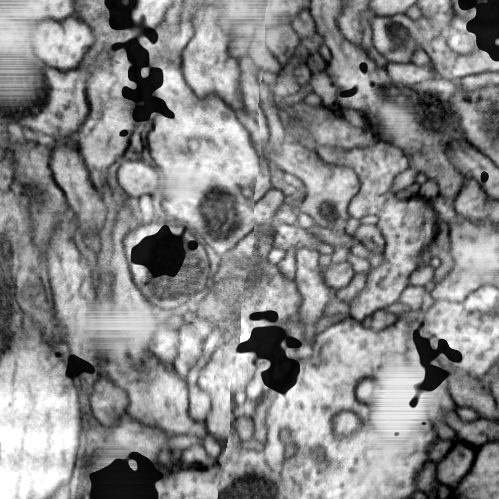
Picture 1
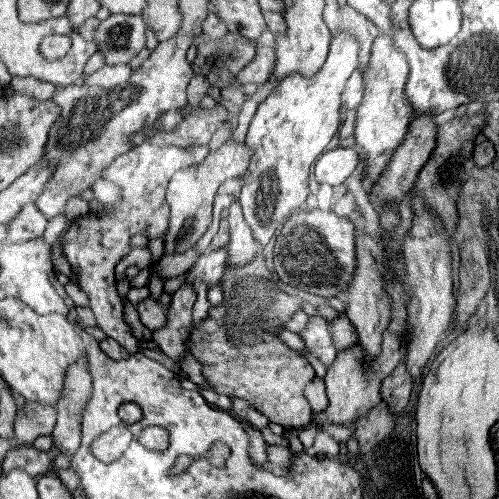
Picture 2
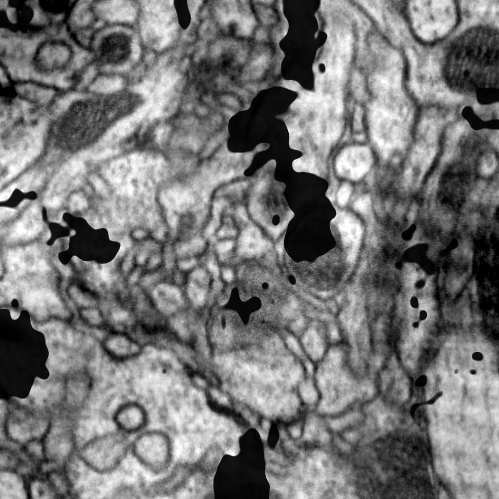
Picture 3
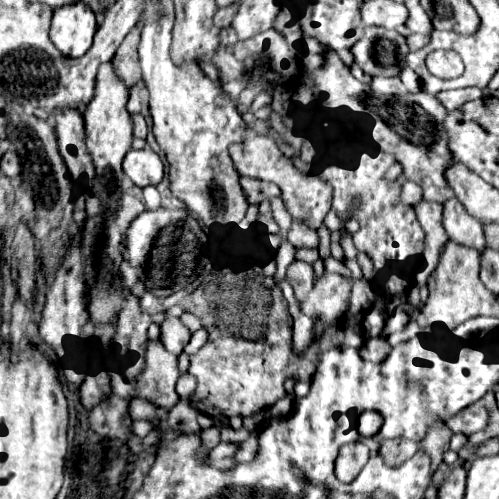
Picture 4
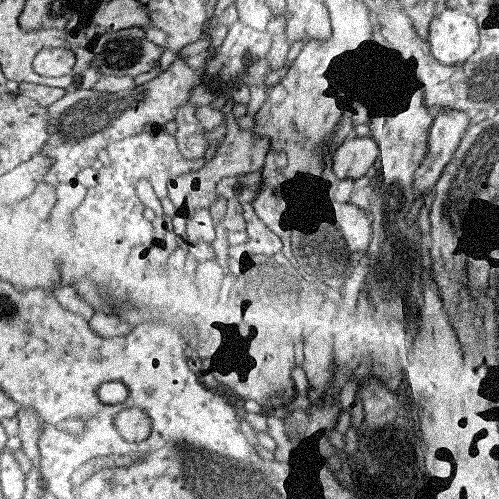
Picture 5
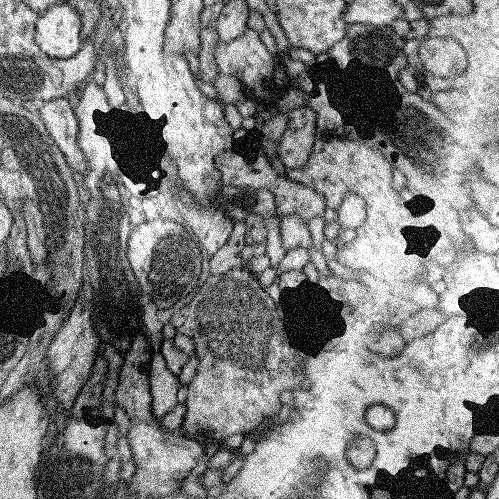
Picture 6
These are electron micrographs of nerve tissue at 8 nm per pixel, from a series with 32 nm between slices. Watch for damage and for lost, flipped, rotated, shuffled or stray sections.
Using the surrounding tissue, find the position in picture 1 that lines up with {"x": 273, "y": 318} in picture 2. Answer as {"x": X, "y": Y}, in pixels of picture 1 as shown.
{"x": 217, "y": 320}

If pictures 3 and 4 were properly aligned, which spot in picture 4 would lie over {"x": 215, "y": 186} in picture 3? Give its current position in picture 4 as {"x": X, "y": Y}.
{"x": 278, "y": 182}

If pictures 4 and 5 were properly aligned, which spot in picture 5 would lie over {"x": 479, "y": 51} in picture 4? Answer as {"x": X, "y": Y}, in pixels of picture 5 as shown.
{"x": 17, "y": 50}

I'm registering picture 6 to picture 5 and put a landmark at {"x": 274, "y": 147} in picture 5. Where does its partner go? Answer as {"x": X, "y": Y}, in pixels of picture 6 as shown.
{"x": 214, "y": 165}

